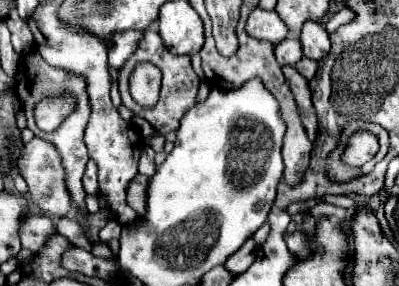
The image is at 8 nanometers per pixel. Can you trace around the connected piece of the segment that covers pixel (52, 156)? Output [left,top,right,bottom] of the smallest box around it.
[18,136,72,218]

